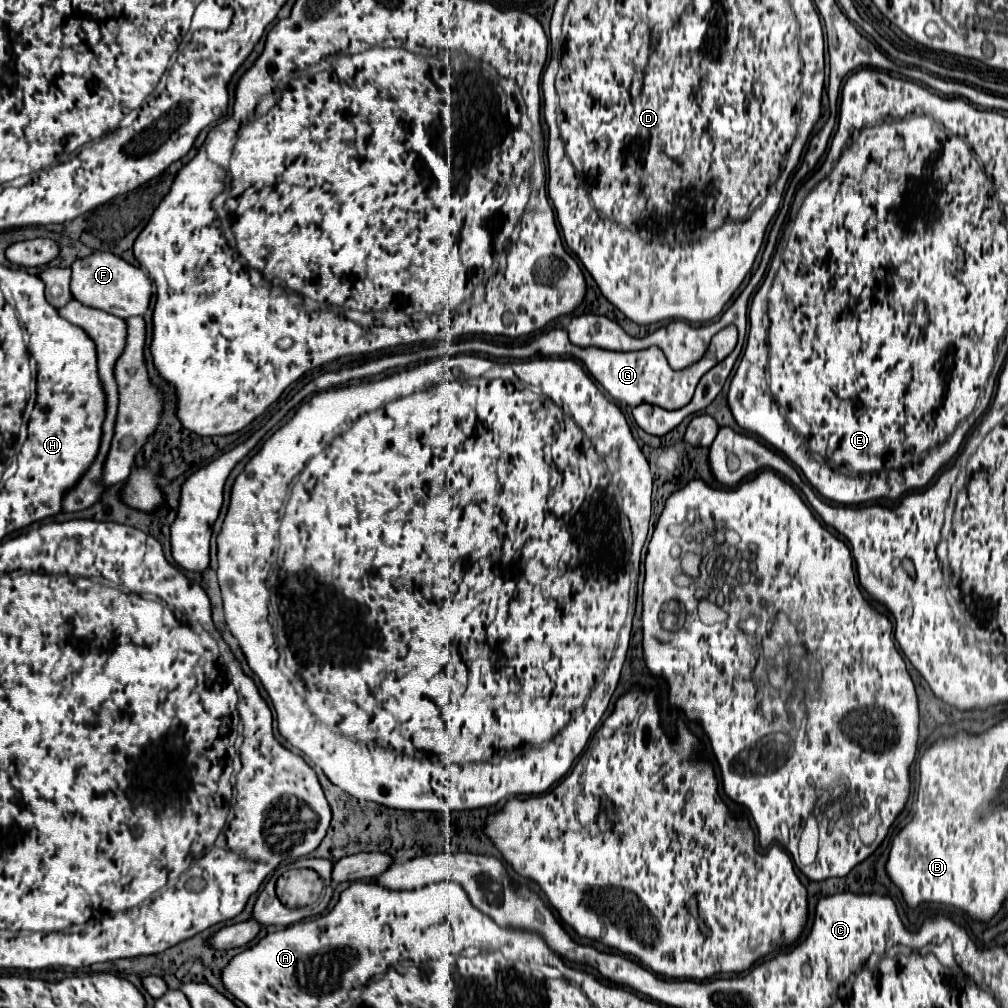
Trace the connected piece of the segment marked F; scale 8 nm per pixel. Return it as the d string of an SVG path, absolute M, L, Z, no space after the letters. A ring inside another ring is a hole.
M94 252L92 256L78 258L70 268L72 268L70 292L74 300L78 300L80 304L104 310L118 318L142 316L148 310L152 296L150 278L140 268L134 268L126 260L114 256L112 252Z

